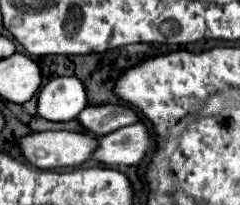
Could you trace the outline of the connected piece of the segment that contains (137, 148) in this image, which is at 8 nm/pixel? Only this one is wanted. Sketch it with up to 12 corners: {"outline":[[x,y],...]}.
{"outline":[[139,121],[101,137],[93,159],[137,165],[153,149]]}

